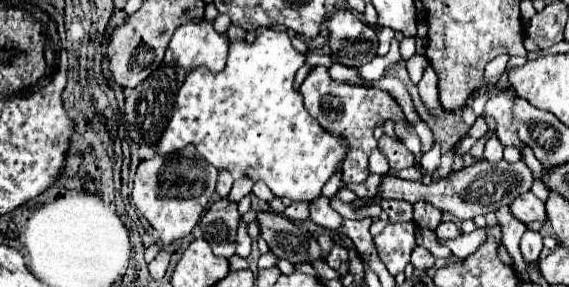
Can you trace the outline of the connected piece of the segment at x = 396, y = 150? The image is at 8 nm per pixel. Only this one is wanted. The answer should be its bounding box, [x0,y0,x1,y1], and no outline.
[379,135,415,169]

